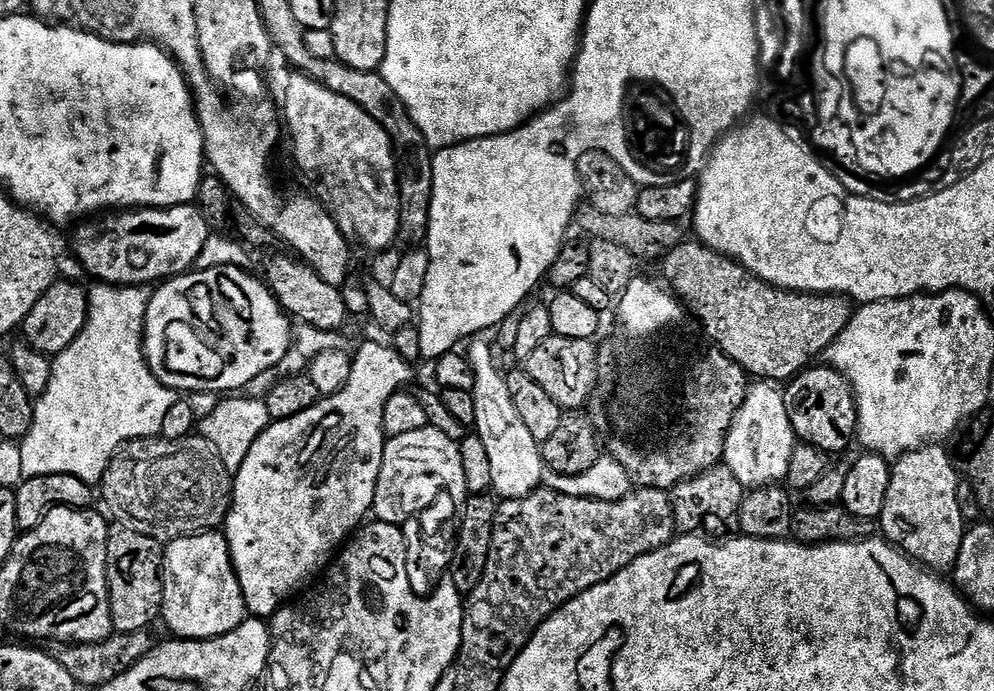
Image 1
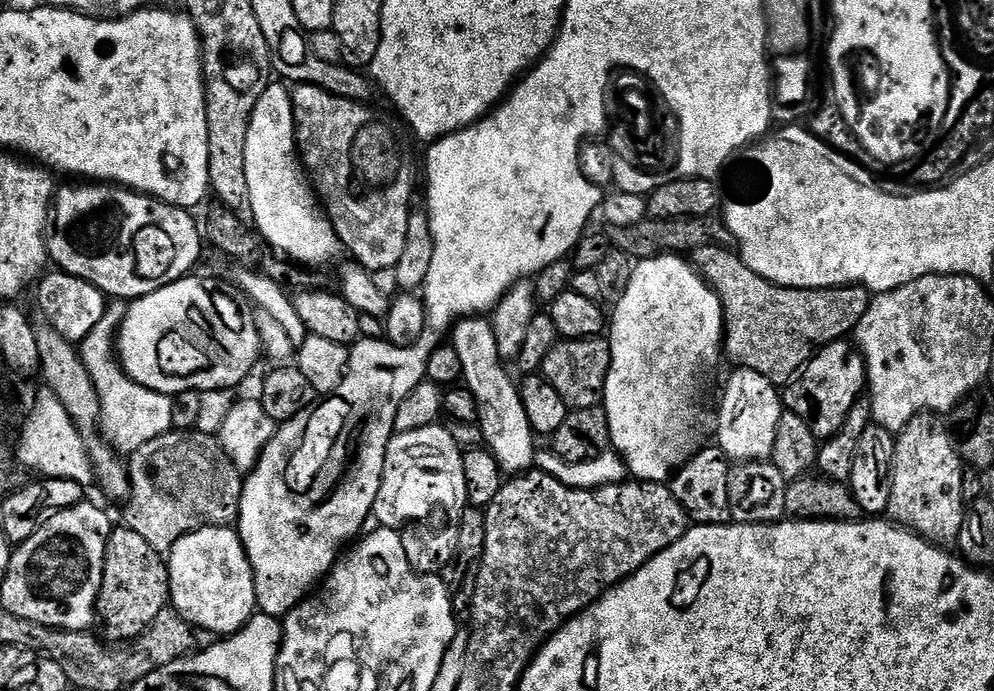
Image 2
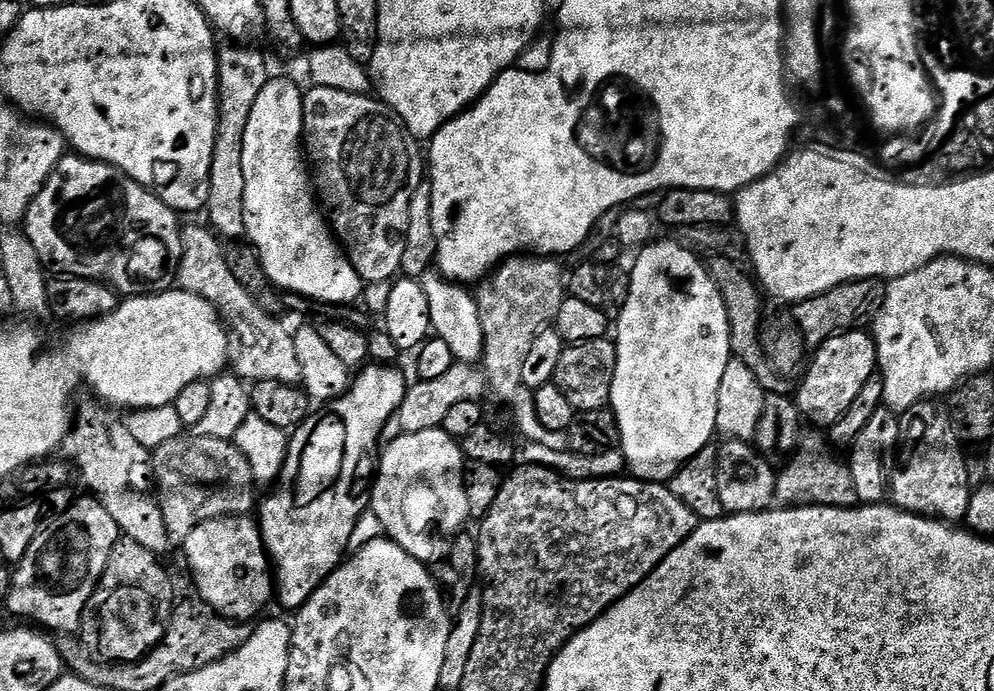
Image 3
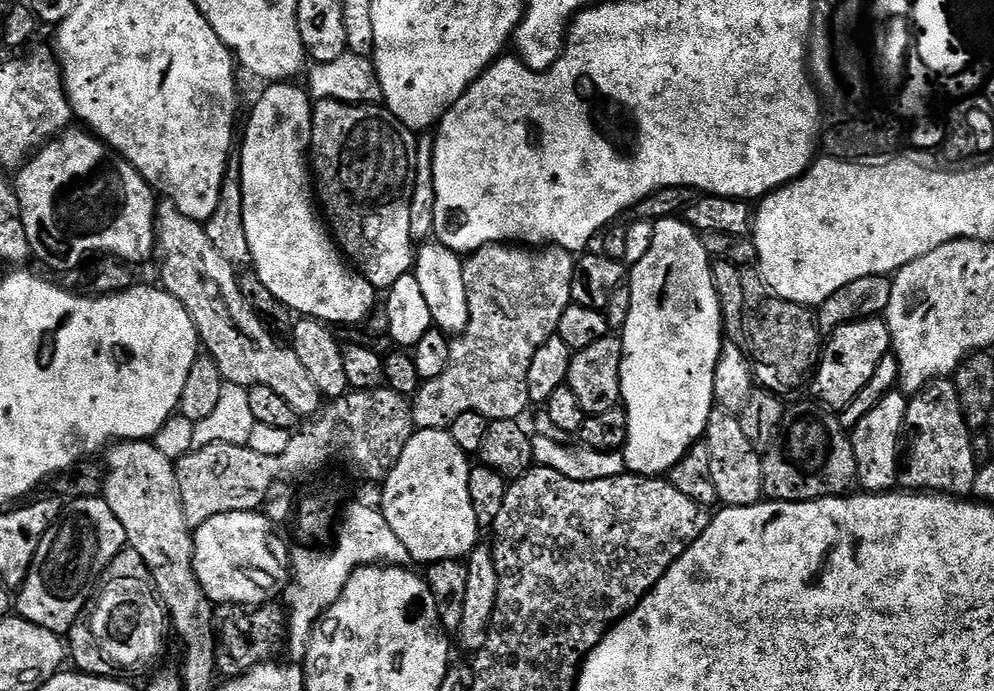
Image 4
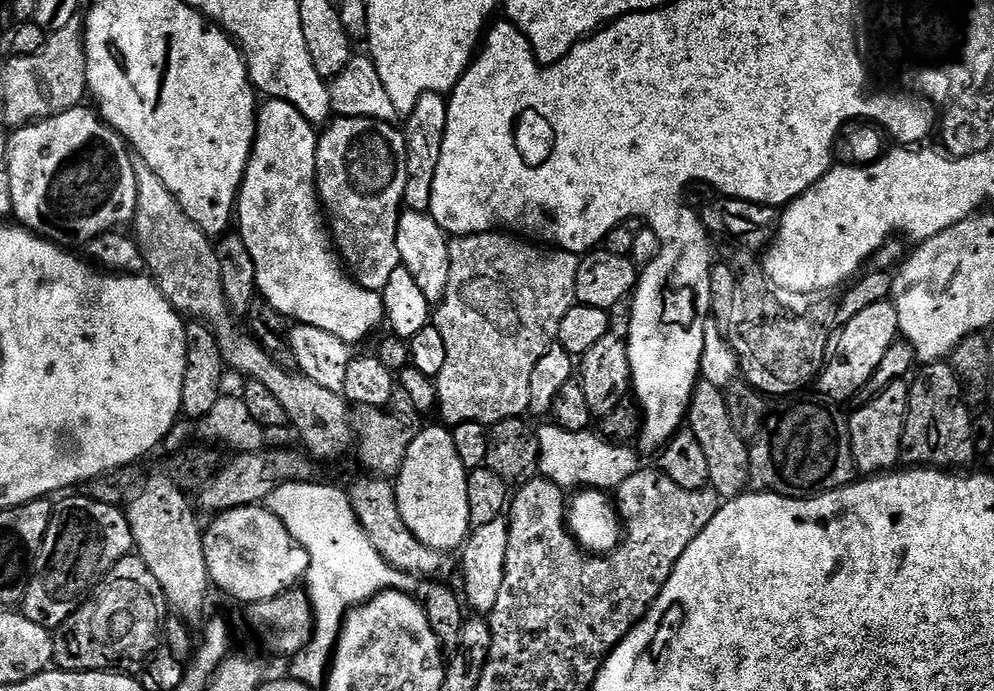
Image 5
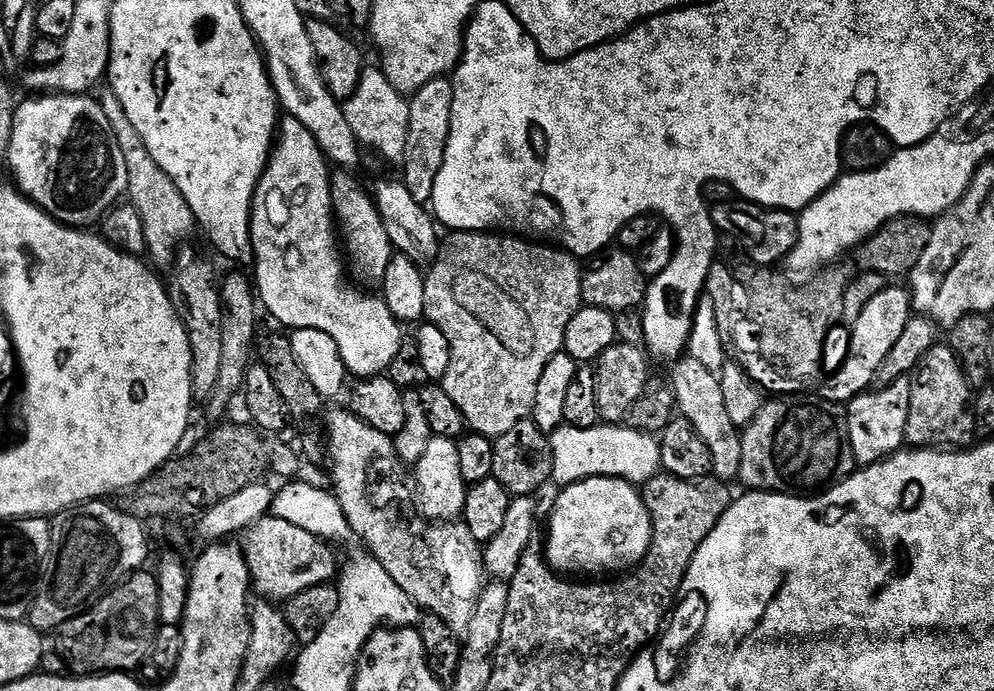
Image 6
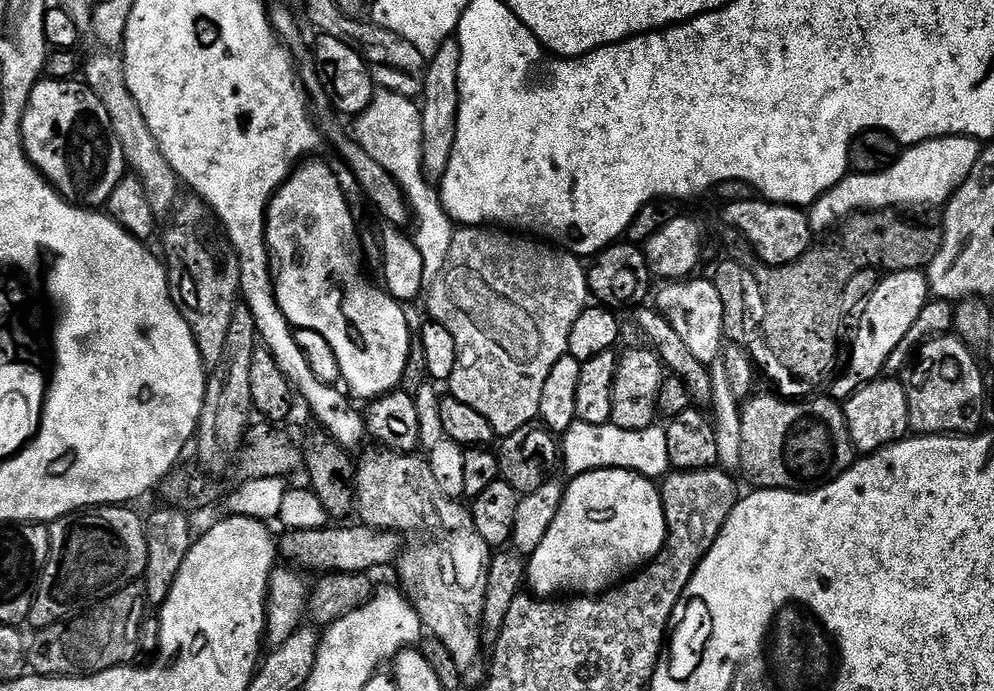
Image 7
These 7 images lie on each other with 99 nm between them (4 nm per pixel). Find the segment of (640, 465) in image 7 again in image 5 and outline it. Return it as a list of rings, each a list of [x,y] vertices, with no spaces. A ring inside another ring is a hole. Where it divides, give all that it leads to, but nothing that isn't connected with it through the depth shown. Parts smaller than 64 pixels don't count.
[[[548,422],[537,431],[536,437],[540,443],[539,475],[565,490],[615,490],[638,470],[631,447],[614,444],[592,430],[571,432]]]

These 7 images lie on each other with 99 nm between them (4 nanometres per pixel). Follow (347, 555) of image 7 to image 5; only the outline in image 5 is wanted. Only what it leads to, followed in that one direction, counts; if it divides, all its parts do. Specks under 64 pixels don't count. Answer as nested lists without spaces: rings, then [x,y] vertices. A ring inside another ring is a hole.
[[[253,506],[250,508],[232,508],[228,512],[221,512],[215,517],[212,525],[207,526],[203,533],[205,562],[211,583],[228,596],[241,600],[241,605],[247,606],[254,602],[262,602],[266,598],[274,598],[278,594],[288,592],[297,587],[308,573],[308,555],[294,538],[290,538],[290,530],[270,514],[267,506]]]

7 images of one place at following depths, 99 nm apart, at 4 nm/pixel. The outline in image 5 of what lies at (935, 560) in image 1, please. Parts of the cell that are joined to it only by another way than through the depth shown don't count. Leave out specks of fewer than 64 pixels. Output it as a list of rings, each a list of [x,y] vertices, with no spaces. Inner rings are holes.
[[[948,362],[926,364],[919,370],[920,373],[917,371],[911,377],[908,389],[908,413],[904,419],[904,433],[900,443],[900,464],[904,466],[931,466],[941,470],[967,469],[964,467],[971,460],[975,461],[978,455],[975,452],[975,443],[971,440],[971,422],[974,416],[969,405],[961,399],[960,379],[956,377],[955,370]]]

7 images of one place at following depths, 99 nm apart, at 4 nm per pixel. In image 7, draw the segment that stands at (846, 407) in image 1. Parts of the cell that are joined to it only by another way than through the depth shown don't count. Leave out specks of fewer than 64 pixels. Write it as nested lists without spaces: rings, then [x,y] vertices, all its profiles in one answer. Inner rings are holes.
[[[923,271],[889,272],[883,279],[869,294],[868,301],[860,312],[860,325],[852,340],[852,357],[848,360],[848,369],[844,376],[837,375],[831,381],[830,396],[837,402],[847,401],[863,384],[869,384],[883,373],[886,358],[890,358],[894,346],[898,346],[898,342],[902,342],[902,338],[910,334],[910,326],[914,326],[918,314],[922,314],[922,310],[930,302],[928,277]]]

